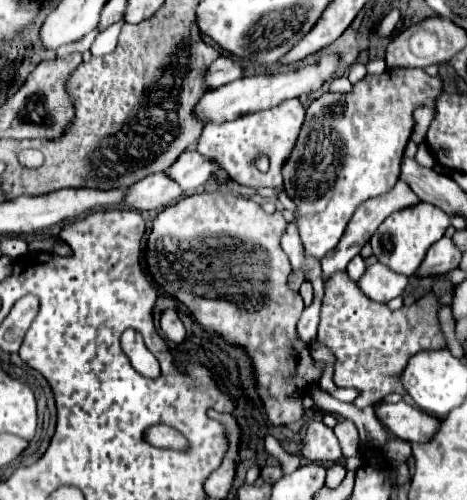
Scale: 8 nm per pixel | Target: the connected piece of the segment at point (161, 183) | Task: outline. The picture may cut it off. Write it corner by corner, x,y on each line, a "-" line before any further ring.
166,174
146,176
138,184
130,186
126,206
134,210
162,210
182,198
182,188

